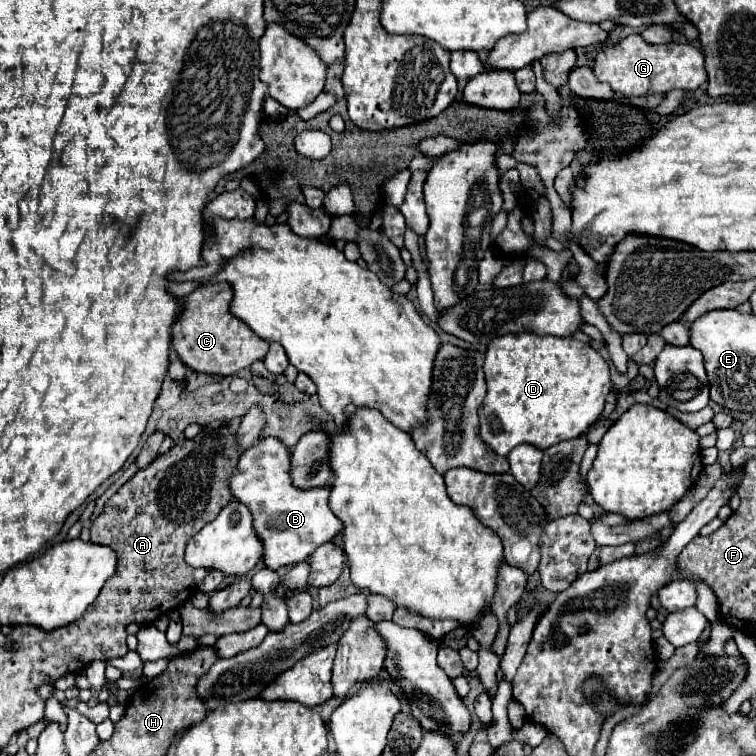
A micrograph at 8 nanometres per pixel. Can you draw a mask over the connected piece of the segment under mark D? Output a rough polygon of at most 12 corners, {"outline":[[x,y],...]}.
{"outline":[[534,332],[486,350],[482,440],[526,490],[582,436],[606,360]]}

